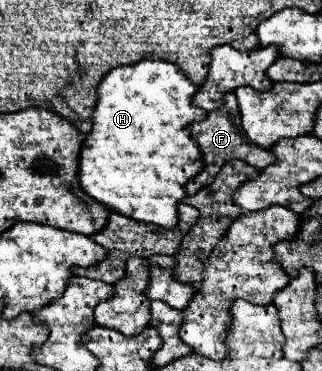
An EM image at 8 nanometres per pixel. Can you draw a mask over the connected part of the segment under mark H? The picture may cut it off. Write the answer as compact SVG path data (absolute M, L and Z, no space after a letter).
M163 59L117 67L105 75L97 91L93 131L87 135L79 159L79 181L83 191L115 213L173 229L179 223L177 205L187 197L185 185L203 169L201 149L187 127L207 117L205 109L193 105L193 95L197 91L199 85L191 83L177 65Z

